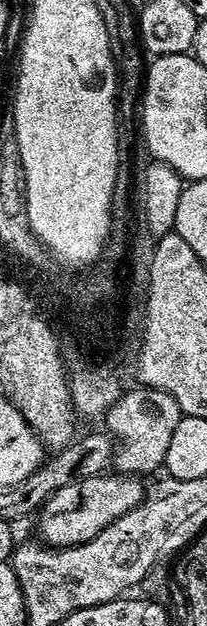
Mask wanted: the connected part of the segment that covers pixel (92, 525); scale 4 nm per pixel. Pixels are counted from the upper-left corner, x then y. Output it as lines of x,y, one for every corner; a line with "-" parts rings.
103,473
89,475
86,479
77,479
72,485
64,485
64,489
56,489
52,497
37,512
38,531
41,542
51,547
75,547
81,543
92,541
105,527
112,525
124,513
136,509
144,498
143,480
136,475
125,473

